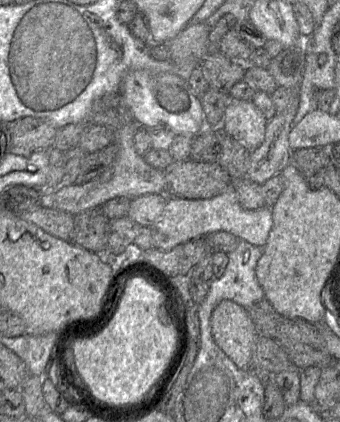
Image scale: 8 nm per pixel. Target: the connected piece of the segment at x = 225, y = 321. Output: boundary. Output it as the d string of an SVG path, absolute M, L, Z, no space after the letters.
M231 300L221 301L212 312L211 330L224 353L239 368L249 370L257 333L248 311Z

